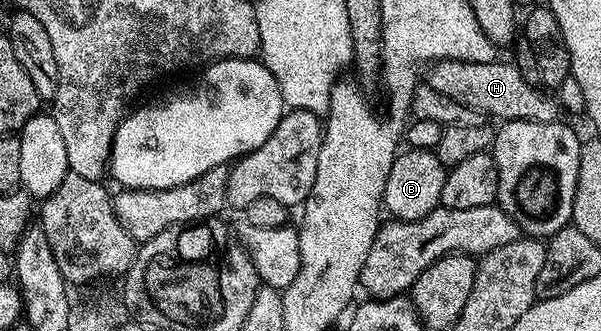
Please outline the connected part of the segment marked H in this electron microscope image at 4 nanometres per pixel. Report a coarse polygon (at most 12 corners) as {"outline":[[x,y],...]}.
{"outline":[[511,61],[431,63],[426,85],[501,123],[561,121]]}

